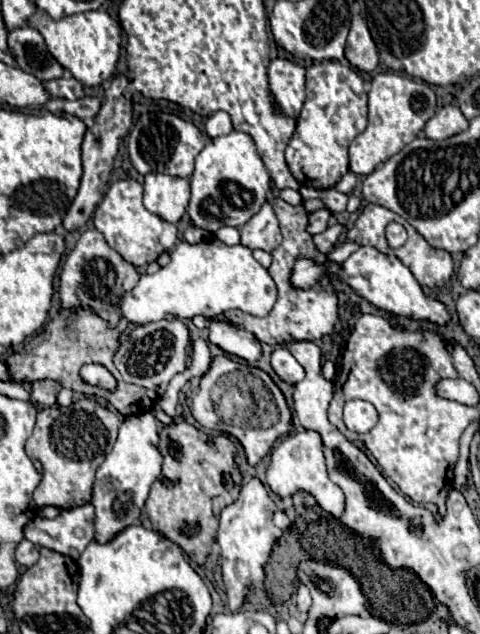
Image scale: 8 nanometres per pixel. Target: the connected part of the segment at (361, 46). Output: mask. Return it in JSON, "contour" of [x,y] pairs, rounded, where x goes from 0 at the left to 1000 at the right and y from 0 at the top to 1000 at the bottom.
{"contour":[[[735,25],[731,47],[719,69],[719,91],[740,104],[744,110],[773,114],[790,101],[790,85],[781,76],[781,66],[769,54],[769,44],[752,25]]]}

